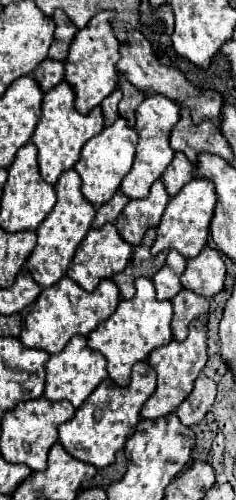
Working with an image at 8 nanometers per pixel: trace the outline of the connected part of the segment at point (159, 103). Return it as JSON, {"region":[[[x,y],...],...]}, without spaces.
{"region":[[[152,94],[146,96],[146,100],[138,106],[136,110],[136,130],[140,134],[140,142],[136,148],[136,158],[134,158],[134,166],[128,172],[128,176],[124,176],[120,190],[128,196],[128,198],[146,198],[150,192],[150,186],[154,180],[158,180],[164,170],[170,166],[172,158],[174,158],[174,150],[170,146],[170,132],[176,126],[176,122],[180,120],[180,106],[174,100],[168,100],[160,94]]]}

